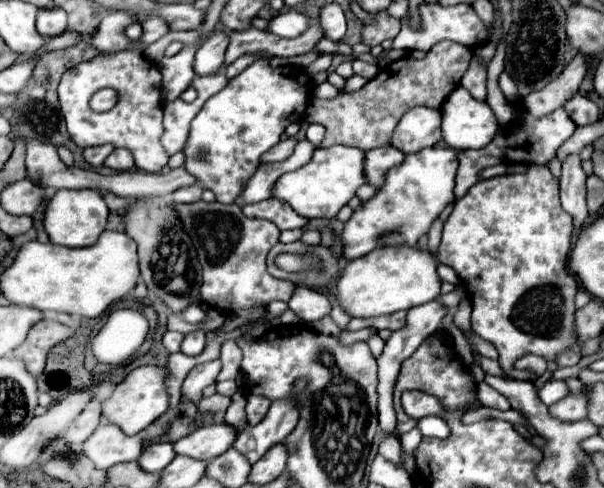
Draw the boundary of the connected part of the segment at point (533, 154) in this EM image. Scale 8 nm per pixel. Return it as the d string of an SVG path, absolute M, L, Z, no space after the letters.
M513 99L509 101L509 105L513 105L515 109L515 123L511 127L499 127L499 131L495 133L493 141L477 151L459 151L459 169L457 169L457 177L455 177L455 195L457 199L463 197L479 179L481 179L481 171L493 165L501 165L501 163L537 163L537 165L547 165L553 157L555 151L559 149L559 145L563 141L567 141L573 131L575 131L575 123L569 119L569 115L565 113L565 109L555 109L553 113L545 115L545 117L531 117L525 109L523 109L523 101L521 99Z

